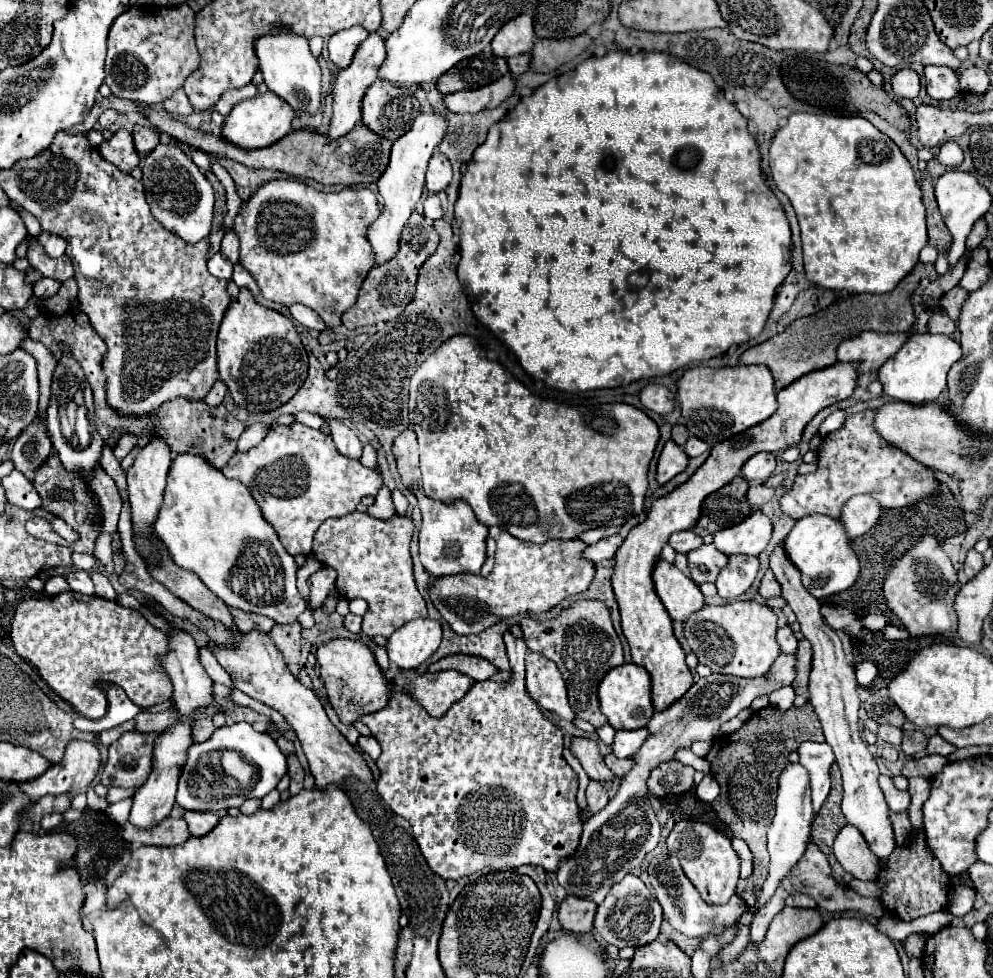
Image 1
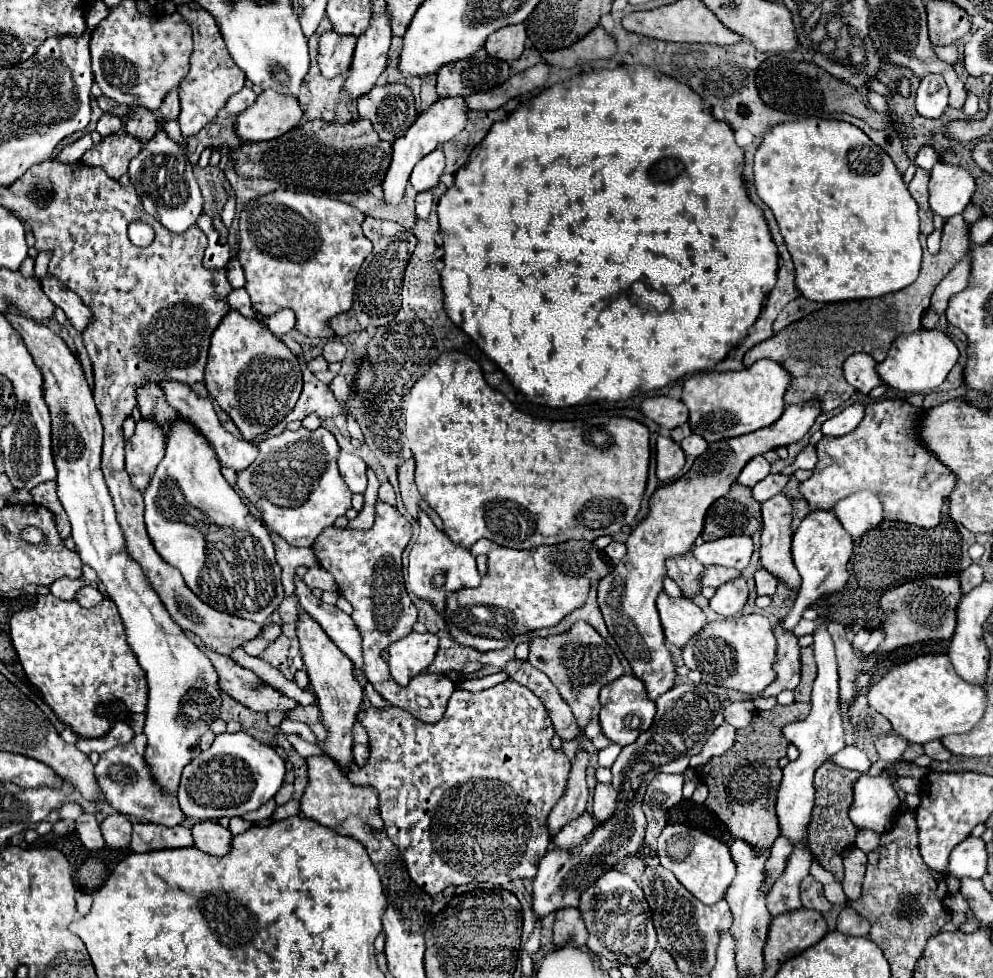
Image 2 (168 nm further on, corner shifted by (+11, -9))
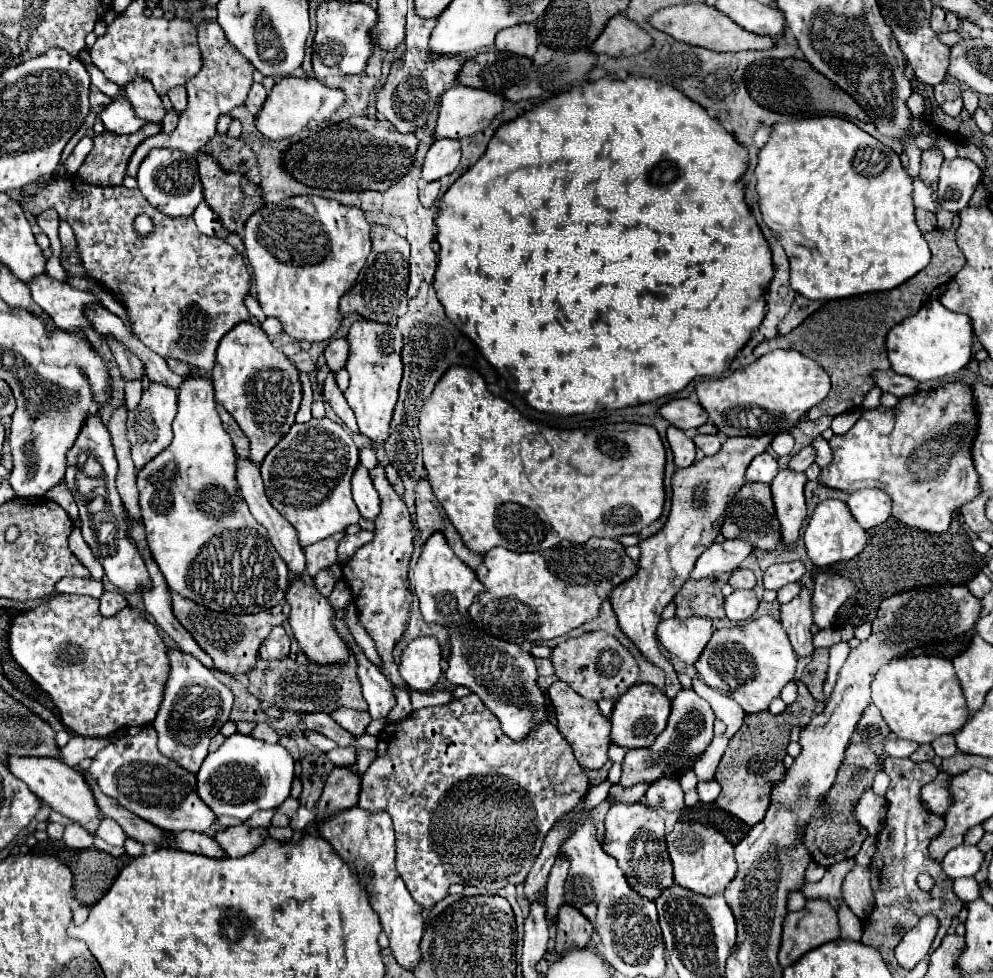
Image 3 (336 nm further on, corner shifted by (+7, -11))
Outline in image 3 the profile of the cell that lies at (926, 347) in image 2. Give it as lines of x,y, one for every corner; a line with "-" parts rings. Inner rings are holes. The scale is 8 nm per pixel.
933,298
929,300
929,304
925,304
925,308
921,308
917,316
911,316
909,320
905,320
905,324
897,324
897,328
889,332
887,336
889,362
897,374
909,376
915,382
939,380
959,372
963,366
969,364
971,338
973,338
971,320
963,314
949,312
947,308
943,308
939,300

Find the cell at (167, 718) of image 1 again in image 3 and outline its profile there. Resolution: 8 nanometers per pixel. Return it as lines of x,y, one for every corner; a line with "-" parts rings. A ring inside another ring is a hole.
73,736
67,746
61,748
61,760
69,766
77,766
85,758
93,758
99,750
103,750
107,744
117,742
117,738
81,738

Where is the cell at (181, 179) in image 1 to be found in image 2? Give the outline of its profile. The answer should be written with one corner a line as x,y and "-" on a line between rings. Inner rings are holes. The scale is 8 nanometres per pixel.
159,130
131,160
129,178
147,214
151,214
171,232
185,232
197,222
199,214
203,212
203,196
193,178
193,168
187,160
187,152
177,142
173,142
165,130

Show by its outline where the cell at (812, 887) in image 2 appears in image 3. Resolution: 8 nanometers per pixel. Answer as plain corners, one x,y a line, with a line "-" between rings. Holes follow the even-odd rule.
811,862
811,864
807,866
807,872
805,872
805,884
811,884
811,882
819,882
819,880
823,878
823,874
825,874
825,868
821,868
819,864

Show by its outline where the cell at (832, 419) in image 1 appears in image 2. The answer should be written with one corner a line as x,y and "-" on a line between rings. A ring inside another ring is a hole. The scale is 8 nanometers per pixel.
855,402
843,410
839,410
837,414
833,414
823,426
821,432
827,436
841,436
845,432
851,432
861,418
865,416
865,404
863,402

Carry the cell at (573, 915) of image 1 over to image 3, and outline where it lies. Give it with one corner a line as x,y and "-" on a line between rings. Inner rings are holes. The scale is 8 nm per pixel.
563,904
557,916
557,946
555,950
563,954
567,948
585,948
589,938
593,934
593,926
581,912
571,908
569,904

